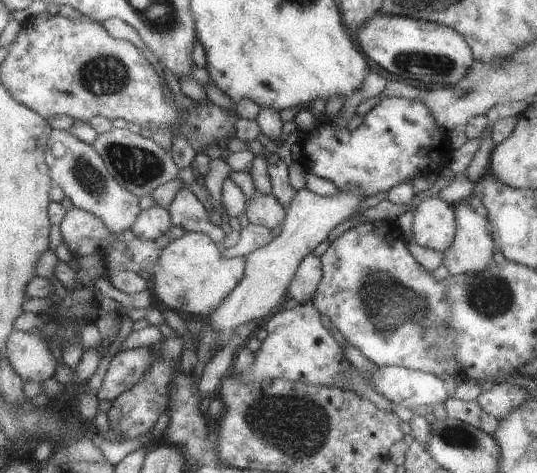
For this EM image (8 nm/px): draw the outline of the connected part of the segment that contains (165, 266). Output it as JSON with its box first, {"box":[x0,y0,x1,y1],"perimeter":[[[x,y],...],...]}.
{"box":[149,232,244,319],"perimeter":[[[188,232],[171,240],[153,266],[149,291],[180,316],[206,319],[242,278],[244,256],[226,258],[221,250],[201,232]]]}

